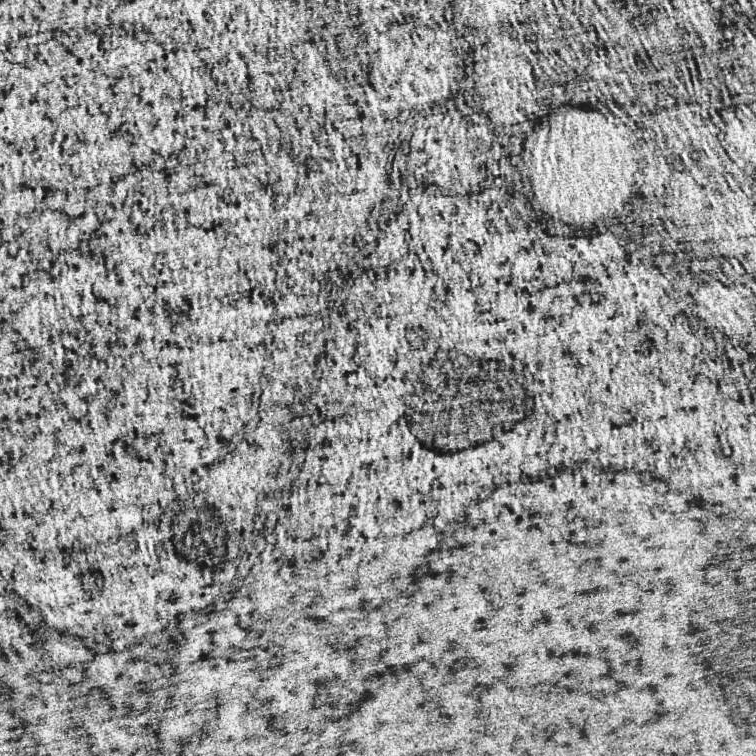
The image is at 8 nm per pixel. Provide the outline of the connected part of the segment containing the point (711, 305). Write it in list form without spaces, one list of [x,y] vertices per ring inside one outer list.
[[[701,281],[693,293],[693,299],[697,303],[699,315],[705,319],[705,323],[729,337],[745,337],[753,325],[753,313],[747,301],[747,291],[739,283],[725,285],[721,281]]]

